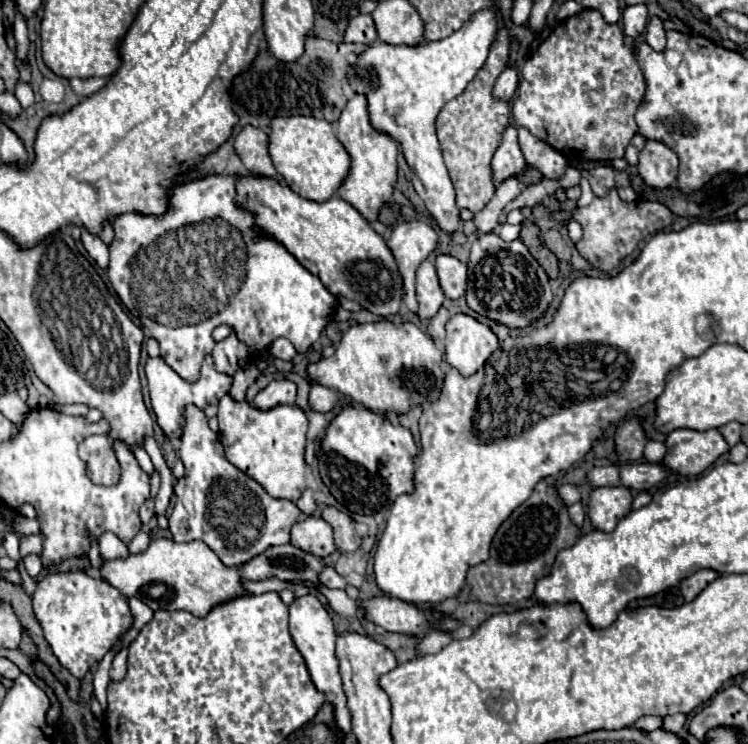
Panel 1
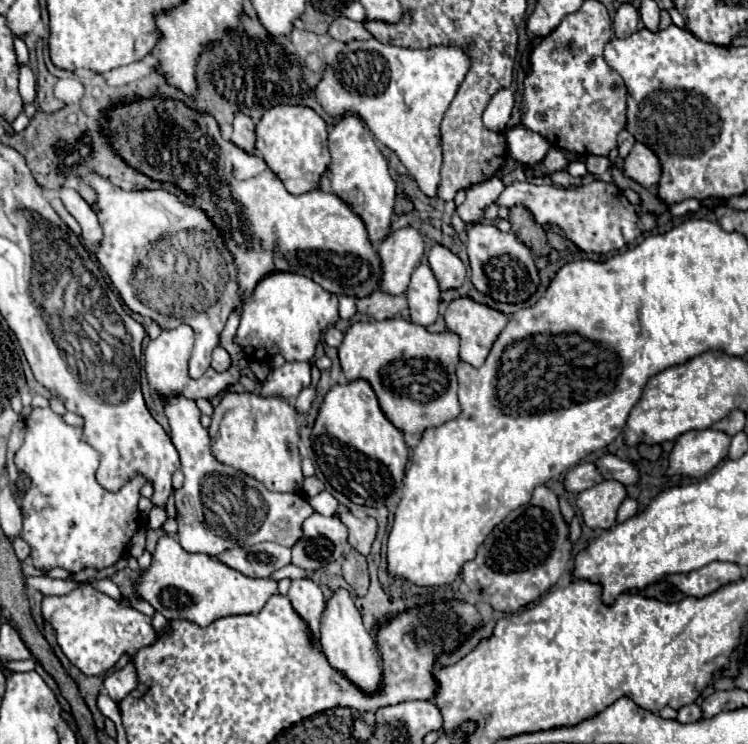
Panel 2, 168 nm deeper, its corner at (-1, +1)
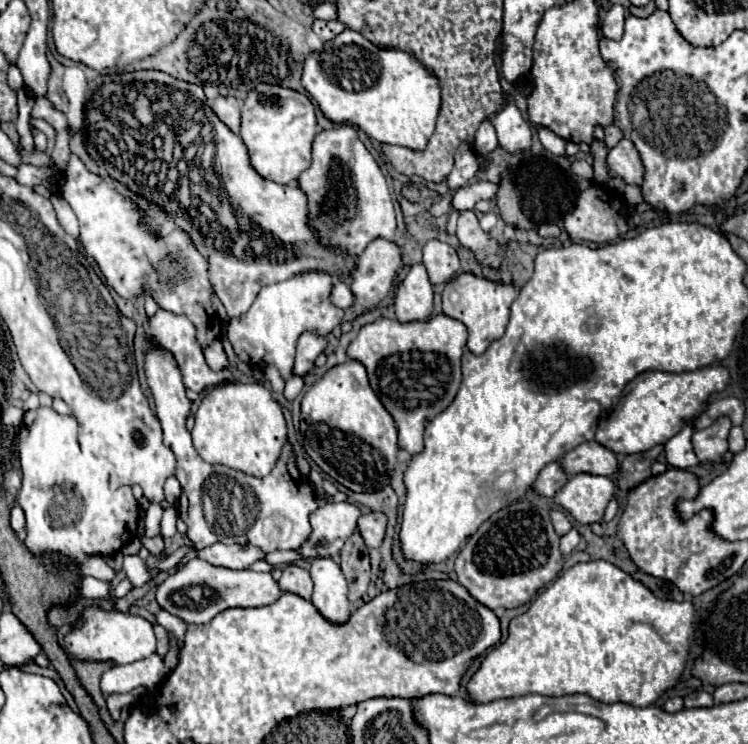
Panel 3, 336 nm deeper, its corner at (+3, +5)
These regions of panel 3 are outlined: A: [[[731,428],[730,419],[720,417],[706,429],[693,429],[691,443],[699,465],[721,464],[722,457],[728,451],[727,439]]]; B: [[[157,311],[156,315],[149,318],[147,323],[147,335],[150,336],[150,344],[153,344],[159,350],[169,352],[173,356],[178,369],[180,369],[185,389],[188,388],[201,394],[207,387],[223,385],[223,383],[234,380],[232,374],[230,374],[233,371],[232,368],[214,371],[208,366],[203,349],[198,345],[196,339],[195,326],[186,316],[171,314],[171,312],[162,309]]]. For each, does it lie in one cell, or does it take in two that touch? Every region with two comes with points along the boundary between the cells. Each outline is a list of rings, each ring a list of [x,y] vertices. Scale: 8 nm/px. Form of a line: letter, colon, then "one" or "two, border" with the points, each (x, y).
A: one
B: one

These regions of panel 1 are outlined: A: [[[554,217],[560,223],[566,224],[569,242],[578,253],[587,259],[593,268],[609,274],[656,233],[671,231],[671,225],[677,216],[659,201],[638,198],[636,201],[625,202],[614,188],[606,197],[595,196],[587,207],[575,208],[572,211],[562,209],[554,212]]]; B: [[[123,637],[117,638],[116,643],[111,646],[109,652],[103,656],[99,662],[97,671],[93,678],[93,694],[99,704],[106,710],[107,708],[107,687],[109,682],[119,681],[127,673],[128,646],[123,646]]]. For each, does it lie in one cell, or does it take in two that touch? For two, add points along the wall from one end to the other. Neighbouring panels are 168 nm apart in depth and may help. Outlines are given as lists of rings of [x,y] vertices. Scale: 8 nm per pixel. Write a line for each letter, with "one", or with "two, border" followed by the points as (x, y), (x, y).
A: two, border (566, 224), (571, 219), (575, 219), (582, 228), (581, 237), (572, 245)
B: two, border (122, 645), (112, 658), (109, 667), (108, 672), (112, 679)

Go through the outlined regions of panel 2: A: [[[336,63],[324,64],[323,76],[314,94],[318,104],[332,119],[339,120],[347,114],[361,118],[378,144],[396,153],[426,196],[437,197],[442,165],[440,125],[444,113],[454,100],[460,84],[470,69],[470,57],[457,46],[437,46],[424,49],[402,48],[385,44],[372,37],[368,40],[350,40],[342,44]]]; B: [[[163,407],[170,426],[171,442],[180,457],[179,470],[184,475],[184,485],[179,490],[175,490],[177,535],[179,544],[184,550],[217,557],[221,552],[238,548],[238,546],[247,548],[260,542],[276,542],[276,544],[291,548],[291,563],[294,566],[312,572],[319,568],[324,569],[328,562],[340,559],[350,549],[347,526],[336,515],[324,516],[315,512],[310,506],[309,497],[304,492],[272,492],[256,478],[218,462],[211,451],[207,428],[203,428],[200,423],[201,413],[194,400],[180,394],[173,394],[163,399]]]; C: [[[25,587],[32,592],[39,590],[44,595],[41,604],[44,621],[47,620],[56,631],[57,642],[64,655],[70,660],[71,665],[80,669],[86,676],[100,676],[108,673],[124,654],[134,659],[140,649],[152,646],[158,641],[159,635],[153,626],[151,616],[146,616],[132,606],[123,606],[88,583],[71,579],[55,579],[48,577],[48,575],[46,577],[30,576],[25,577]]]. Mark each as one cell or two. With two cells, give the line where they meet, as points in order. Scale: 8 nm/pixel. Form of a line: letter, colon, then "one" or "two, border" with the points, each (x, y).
A: one
B: two, border (314, 510), (302, 523), (302, 534), (291, 549)
C: two, border (83, 584), (65, 594), (44, 595)

